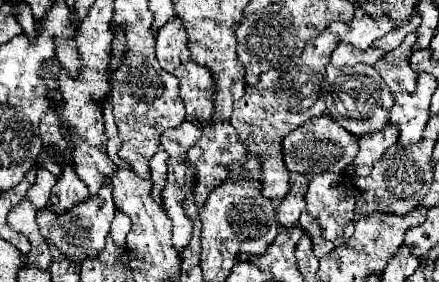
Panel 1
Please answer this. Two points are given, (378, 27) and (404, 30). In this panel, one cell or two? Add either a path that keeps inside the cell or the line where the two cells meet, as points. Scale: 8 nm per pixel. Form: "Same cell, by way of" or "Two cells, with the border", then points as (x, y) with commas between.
Two cells, with the border (372, 47), (372, 45), (379, 38), (385, 37), (385, 34), (388, 34), (389, 32), (391, 32), (391, 30), (398, 28), (398, 25)

